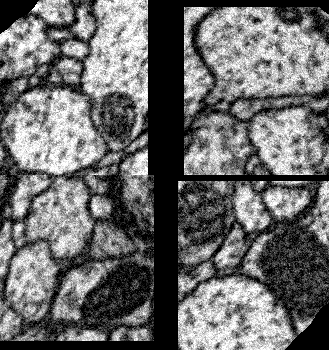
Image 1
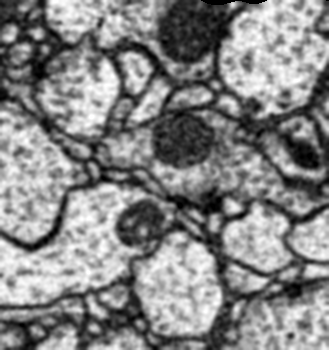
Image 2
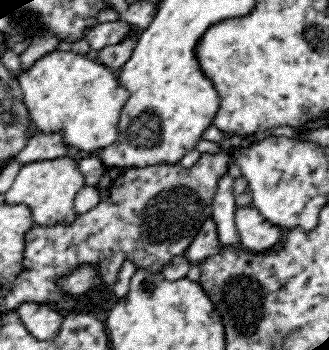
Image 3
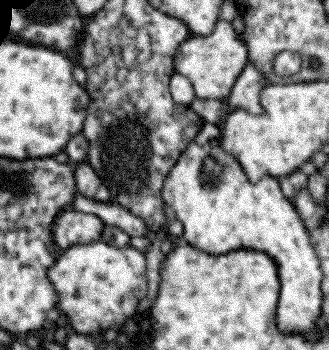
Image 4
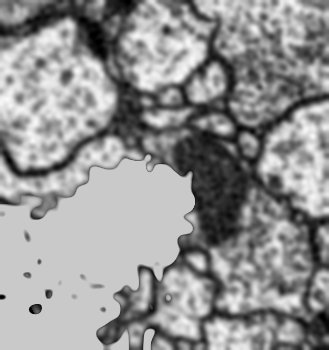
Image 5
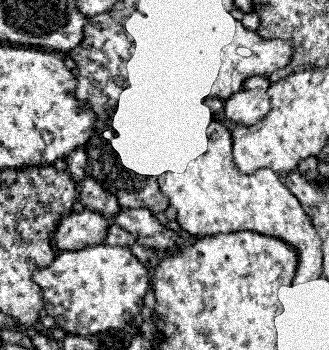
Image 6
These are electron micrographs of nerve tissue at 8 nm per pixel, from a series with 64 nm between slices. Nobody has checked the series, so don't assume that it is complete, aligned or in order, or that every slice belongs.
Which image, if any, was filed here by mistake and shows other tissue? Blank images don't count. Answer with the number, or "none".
none

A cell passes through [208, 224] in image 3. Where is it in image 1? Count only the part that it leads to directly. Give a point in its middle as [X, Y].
[230, 253]

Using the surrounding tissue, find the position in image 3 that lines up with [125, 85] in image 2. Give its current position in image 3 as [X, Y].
[255, 214]

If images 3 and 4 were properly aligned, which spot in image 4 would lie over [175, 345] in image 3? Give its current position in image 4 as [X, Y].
[10, 104]

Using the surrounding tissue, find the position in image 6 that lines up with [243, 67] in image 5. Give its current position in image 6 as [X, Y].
[37, 230]

